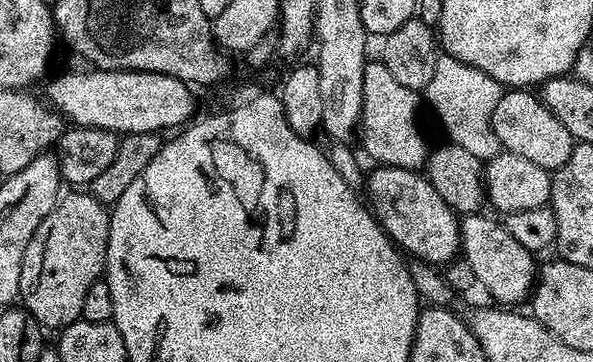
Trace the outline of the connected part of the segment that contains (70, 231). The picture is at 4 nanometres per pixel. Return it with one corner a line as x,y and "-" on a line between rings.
91,193
72,194
76,195
65,194
57,202
56,208
42,221
42,225
38,225
34,237
30,237
30,245
26,245
26,257
22,257
22,307
44,329
63,329
75,323
82,313
82,304
90,285
94,285
94,281
101,278
106,271
104,262
108,252
109,208
98,202

